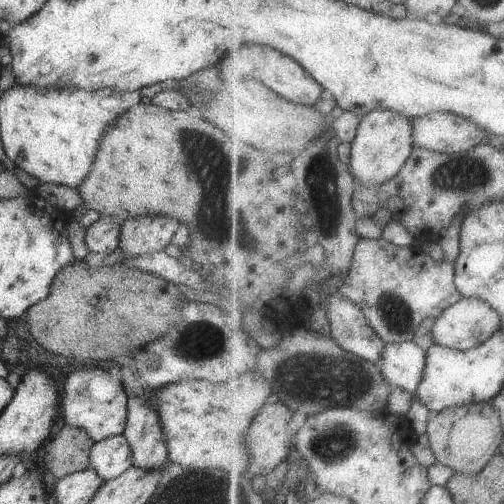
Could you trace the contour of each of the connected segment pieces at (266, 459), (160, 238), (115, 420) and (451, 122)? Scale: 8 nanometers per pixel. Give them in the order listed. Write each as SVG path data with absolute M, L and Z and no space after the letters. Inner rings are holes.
M278 397L261 411L249 431L249 448L253 458L251 470L247 475L249 478L253 479L260 475L269 476L278 466L290 460L290 448L292 444L296 444L296 438L290 432L292 416L294 416L293 410Z
M140 216L121 222L119 247L124 254L152 255L171 244L180 223L169 217Z
M99 368L72 372L59 396L59 415L68 427L80 428L97 441L123 435L128 417L128 398L122 382L113 379L109 372Z
M435 111L413 120L416 148L442 153L467 152L486 143L485 129L464 116Z

